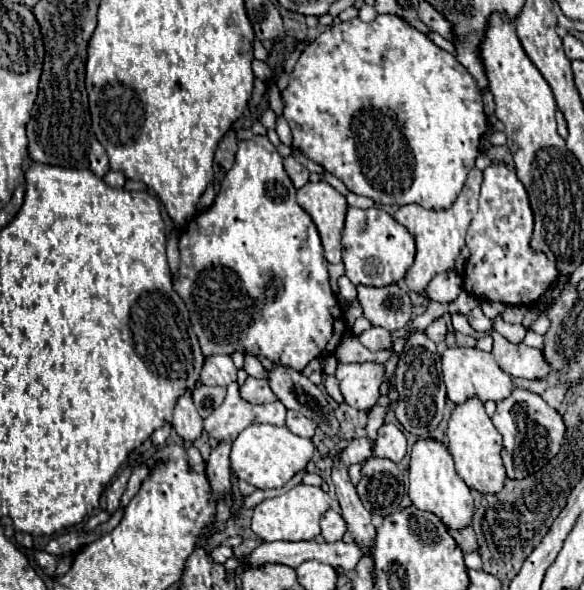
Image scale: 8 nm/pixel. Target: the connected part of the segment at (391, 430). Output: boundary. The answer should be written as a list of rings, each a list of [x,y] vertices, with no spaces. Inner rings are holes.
[[[383,425],[379,429],[375,455],[383,459],[391,459],[395,463],[401,463],[401,459],[407,453],[407,439],[395,425]]]

